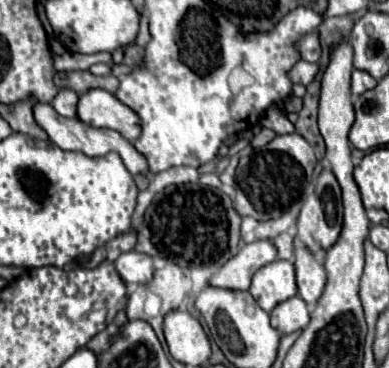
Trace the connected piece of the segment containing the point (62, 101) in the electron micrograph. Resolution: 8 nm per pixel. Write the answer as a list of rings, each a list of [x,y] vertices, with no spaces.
[[[59,89],[55,99],[51,101],[53,109],[63,117],[75,117],[75,105],[77,105],[77,93],[73,89]]]

